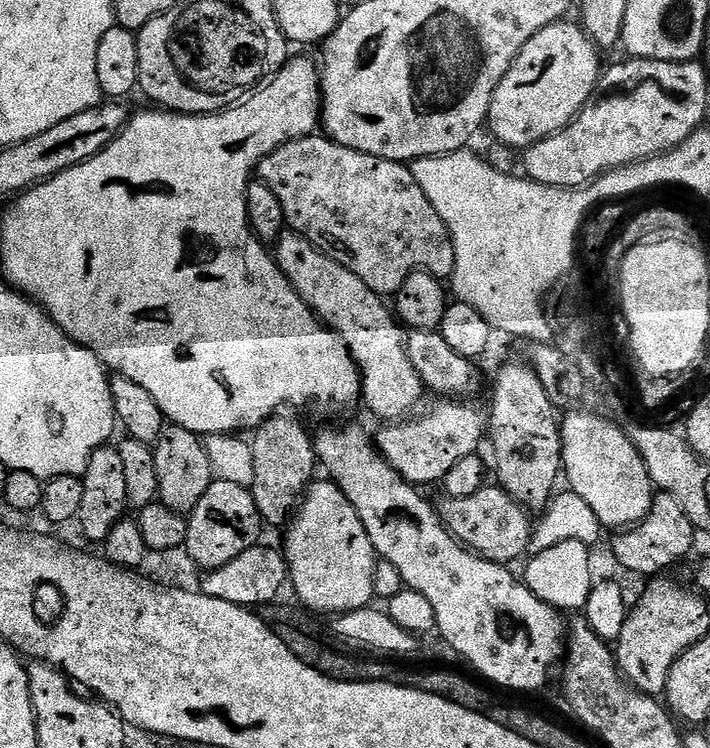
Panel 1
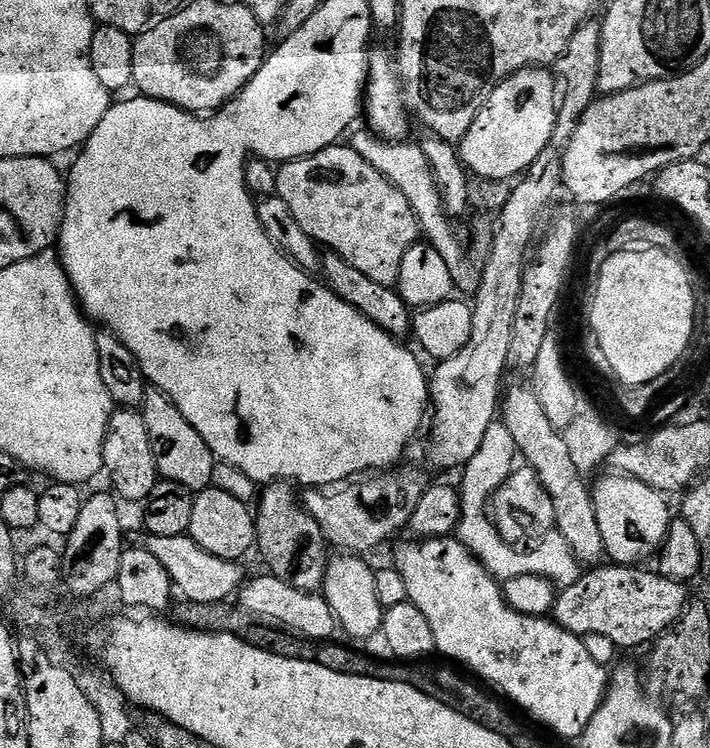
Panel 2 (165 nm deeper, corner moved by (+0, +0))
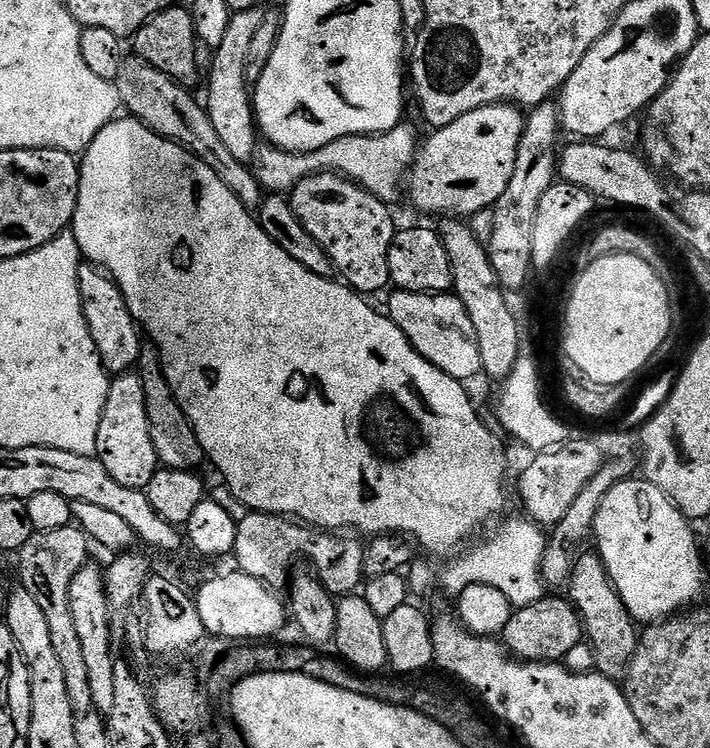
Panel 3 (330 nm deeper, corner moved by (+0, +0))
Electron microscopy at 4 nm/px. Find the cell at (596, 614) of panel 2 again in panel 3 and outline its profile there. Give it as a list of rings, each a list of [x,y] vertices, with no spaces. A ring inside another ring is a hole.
[[[548,594],[530,606],[515,609],[502,633],[502,643],[515,659],[538,664],[563,661],[584,639],[584,625],[575,606],[560,594]]]

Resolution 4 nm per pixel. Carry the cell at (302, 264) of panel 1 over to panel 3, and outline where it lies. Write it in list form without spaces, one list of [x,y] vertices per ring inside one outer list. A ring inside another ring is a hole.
[[[139,58],[121,59],[120,69],[115,78],[116,89],[120,95],[120,103],[126,109],[129,117],[140,120],[150,130],[160,136],[173,140],[176,144],[193,152],[201,162],[210,166],[226,187],[230,194],[242,202],[242,206],[249,210],[259,209],[262,199],[260,183],[256,181],[256,173],[245,161],[234,158],[225,144],[218,139],[218,134],[210,123],[207,107],[200,104],[187,92],[185,85],[179,80],[172,80],[162,70],[151,68],[146,61]]]

